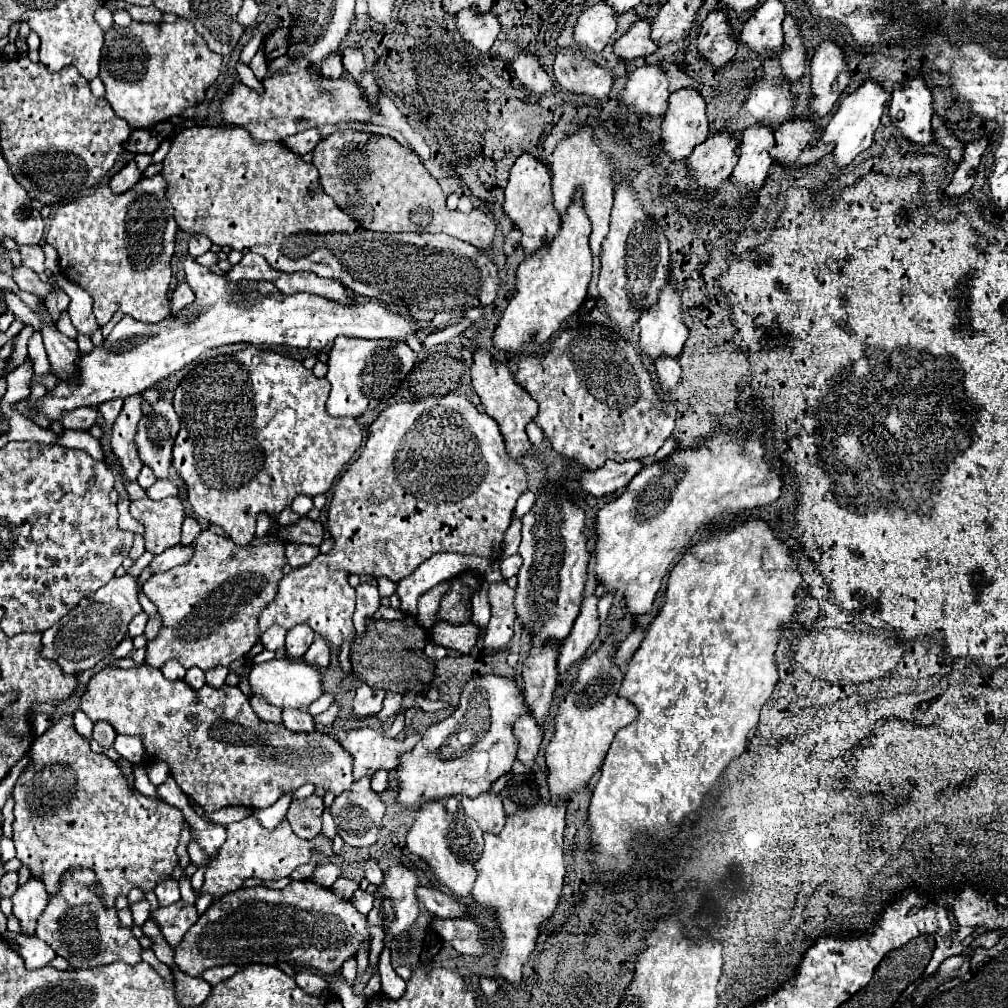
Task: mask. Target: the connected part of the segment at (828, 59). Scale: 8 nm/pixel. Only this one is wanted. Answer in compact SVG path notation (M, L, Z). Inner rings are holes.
M822 42L810 58L810 100L812 114L824 118L838 102L850 76L842 50L832 42Z

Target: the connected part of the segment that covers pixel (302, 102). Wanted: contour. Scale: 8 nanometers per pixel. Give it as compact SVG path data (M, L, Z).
M298 70L294 74L288 72L276 72L262 80L264 94L258 96L254 90L246 88L244 84L234 84L232 90L224 96L220 112L224 114L224 120L228 124L236 124L252 132L256 142L282 142L284 138L302 132L294 120L304 118L310 124L306 128L320 128L324 124L336 124L336 122L370 122L378 110L370 108L364 94L360 92L358 84L352 80L330 80L330 78L318 78L312 80L312 70Z

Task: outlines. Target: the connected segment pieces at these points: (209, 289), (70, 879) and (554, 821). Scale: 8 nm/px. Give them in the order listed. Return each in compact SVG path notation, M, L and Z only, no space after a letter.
M182 254L180 262L186 272L186 282L190 284L192 290L196 290L196 300L186 306L182 312L176 316L170 316L168 320L164 318L158 324L142 324L130 316L124 316L110 336L104 340L102 348L94 348L90 354L80 356L80 382L78 384L66 384L60 382L52 392L48 392L40 400L40 408L48 416L48 420L58 420L64 410L80 408L80 406L100 406L106 400L114 398L126 398L138 392L144 392L152 386L156 386L160 380L168 378L176 370L184 368L192 360L196 360L202 352L228 346L228 344L254 344L254 346L276 346L276 344L288 344L296 348L310 348L310 350L322 350L332 342L336 336L346 336L346 338L388 338L388 340L404 340L408 334L416 334L420 328L414 320L408 320L400 316L398 312L392 312L388 306L380 302L366 302L358 306L342 306L334 304L332 300L326 300L322 296L312 296L312 294L294 294L286 296L280 294L274 284L270 282L228 282L224 276L212 274L210 268L200 266L192 256Z
M74 868L62 880L62 892L52 896L46 910L38 918L36 936L44 940L58 956L70 962L72 970L88 970L104 964L142 962L142 946L130 928L122 926L116 908L104 908L102 900L90 890L94 874L90 870Z
M538 802L530 810L506 816L500 834L484 834L482 858L474 864L478 878L472 888L474 902L490 910L502 930L502 948L496 956L494 970L512 986L522 984L522 966L536 950L540 926L548 922L558 906L564 880L564 802Z

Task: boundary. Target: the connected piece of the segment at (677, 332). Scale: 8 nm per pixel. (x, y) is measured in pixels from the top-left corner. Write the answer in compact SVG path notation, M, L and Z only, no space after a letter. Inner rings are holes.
M674 282L662 288L662 298L642 314L640 324L640 354L652 364L658 356L678 358L688 338L688 328L680 318L680 300Z

